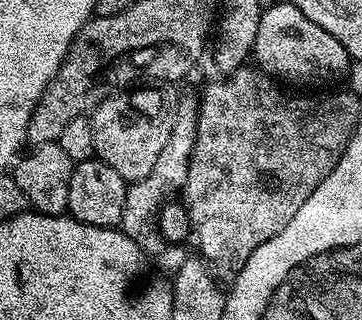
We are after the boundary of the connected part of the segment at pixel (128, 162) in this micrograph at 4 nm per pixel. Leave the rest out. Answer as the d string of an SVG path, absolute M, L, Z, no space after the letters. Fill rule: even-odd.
M135 87L130 90L135 90L135 92L127 91L125 94L112 95L103 100L90 116L97 159L102 160L108 166L112 166L112 170L116 170L116 174L120 174L127 182L143 180L148 178L148 174L152 174L152 166L156 166L156 158L160 158L160 150L164 150L164 142L168 142L168 138L172 134L176 115L176 100L174 104L173 94L166 89L169 87L158 87L162 88Z

